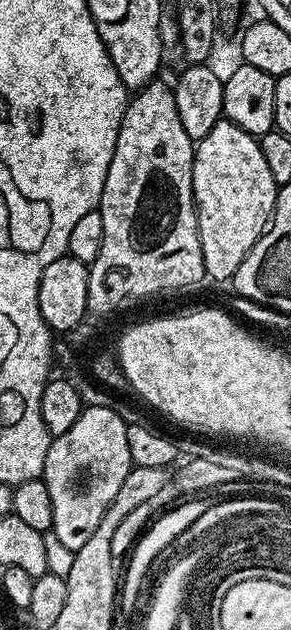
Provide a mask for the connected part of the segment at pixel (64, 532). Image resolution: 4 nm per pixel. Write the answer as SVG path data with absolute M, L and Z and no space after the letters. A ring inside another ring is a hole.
M90 406L82 409L79 420L63 432L63 436L53 438L49 443L45 473L43 480L47 484L47 492L51 492L51 509L55 516L52 537L57 537L57 542L66 552L83 548L91 536L95 536L95 528L99 528L99 520L115 500L123 480L127 480L127 472L133 469L131 448L127 448L127 422L116 414L113 406Z

